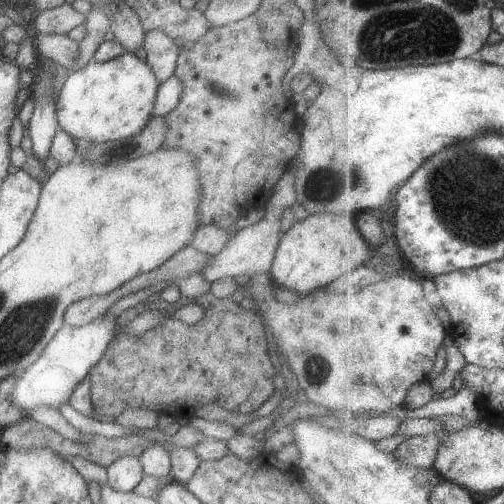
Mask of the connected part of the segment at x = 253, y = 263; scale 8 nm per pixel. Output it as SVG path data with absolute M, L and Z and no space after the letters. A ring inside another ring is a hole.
M263 217L259 222L245 226L241 230L232 229L231 238L225 248L213 255L213 260L207 268L203 268L200 276L212 283L220 278L235 278L236 276L255 276L259 272L268 272L275 250L281 240L280 222L278 218Z

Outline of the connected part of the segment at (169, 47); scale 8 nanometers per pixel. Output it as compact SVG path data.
M148 31L142 48L147 55L146 64L151 68L157 83L163 83L173 75L179 49L169 36L160 31Z

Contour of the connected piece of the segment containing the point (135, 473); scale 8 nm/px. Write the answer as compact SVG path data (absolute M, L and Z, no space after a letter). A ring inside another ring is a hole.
M121 456L113 460L105 471L109 488L119 492L132 491L144 476L141 464L135 456Z

